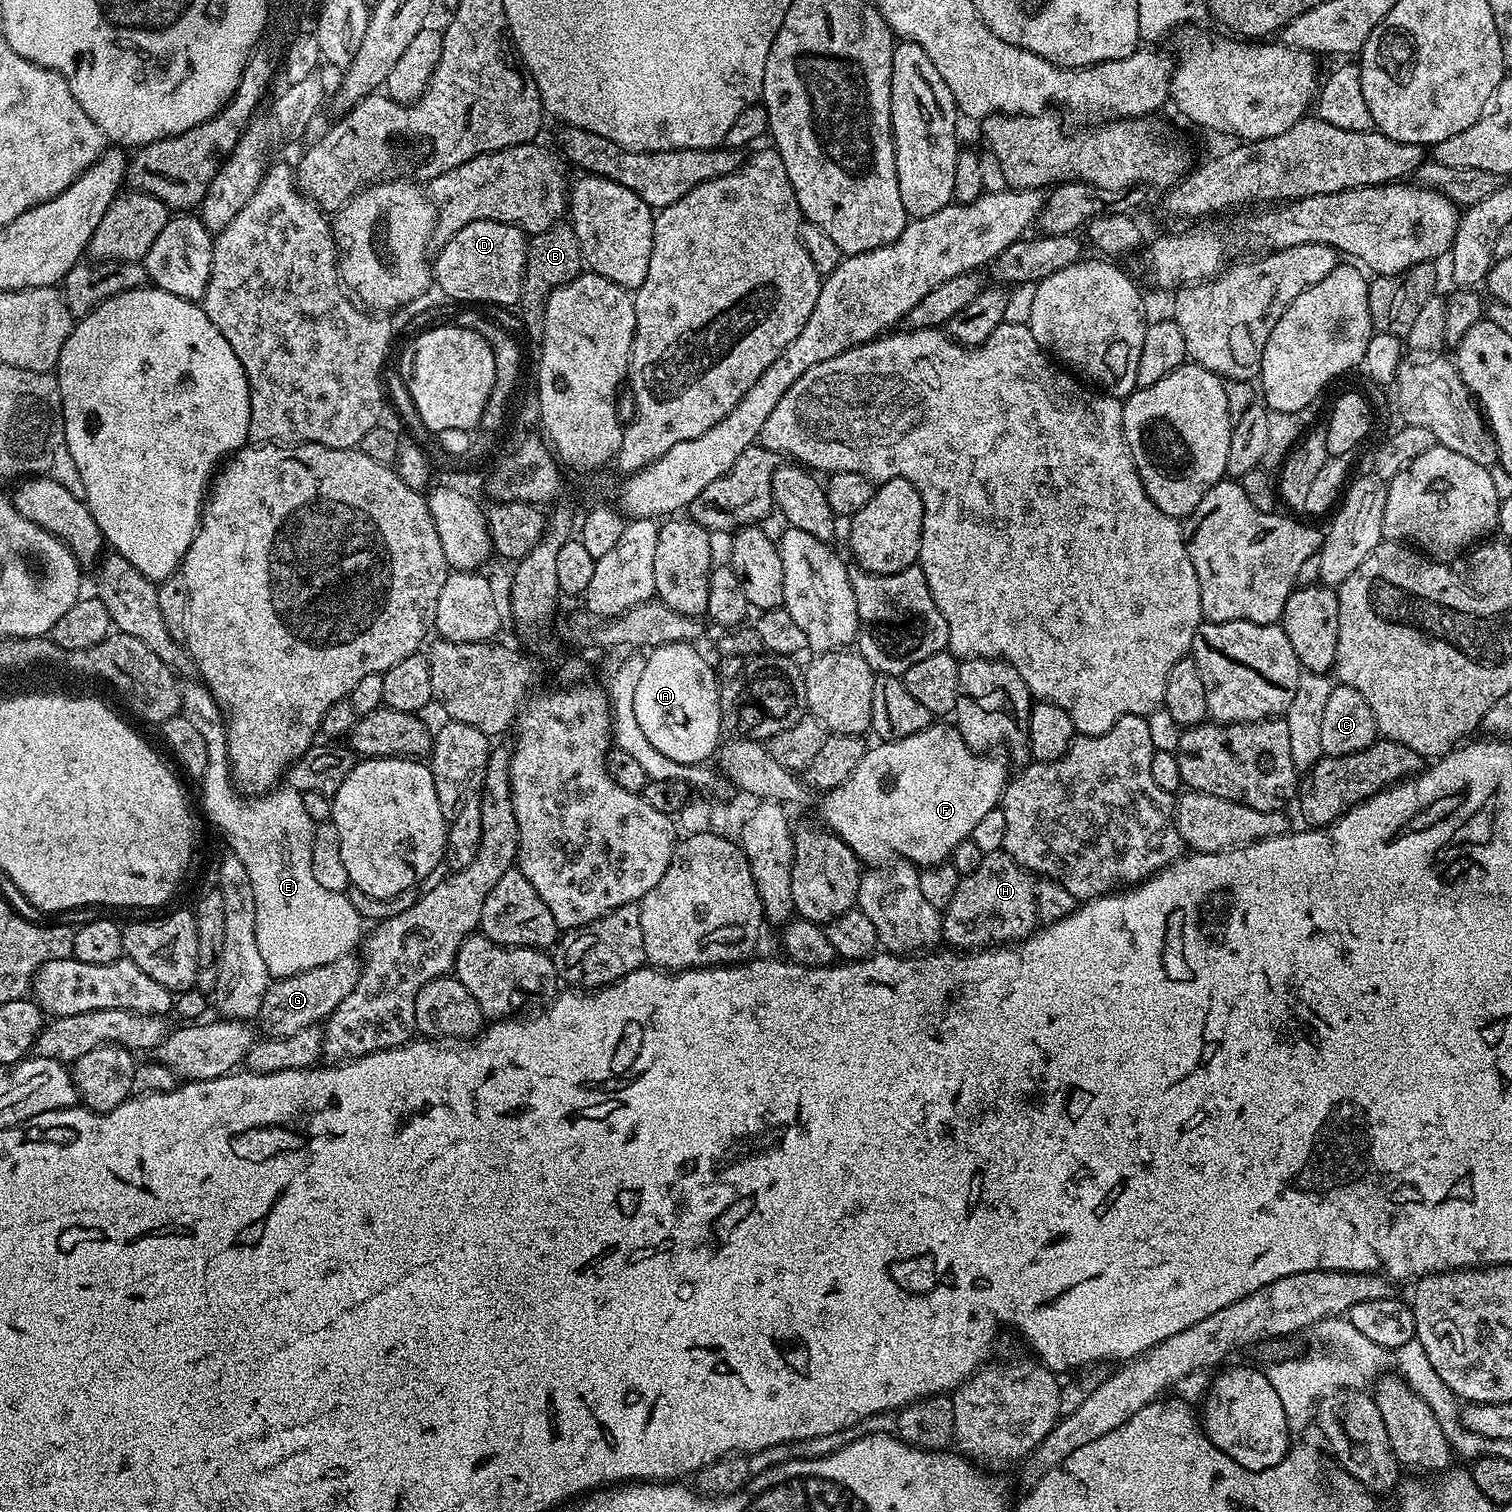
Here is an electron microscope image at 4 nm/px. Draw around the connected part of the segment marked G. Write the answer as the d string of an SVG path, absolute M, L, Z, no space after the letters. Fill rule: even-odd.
M349 954L326 966L314 966L314 970L306 970L297 976L273 979L262 998L258 1017L259 1031L265 1037L286 1038L290 1034L298 1034L298 1030L306 1026L327 1020L338 1002L342 1002L342 998L346 998L346 994L350 994L350 990L358 986L362 964L354 957L355 955Z

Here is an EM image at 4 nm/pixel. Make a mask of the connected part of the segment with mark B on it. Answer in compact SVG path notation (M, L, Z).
M557 222L544 232L537 232L528 240L528 257L524 263L524 281L520 291L518 311L524 319L524 328L533 338L544 335L544 304L558 286L581 275L585 267L584 255L580 253L578 238L571 223Z

